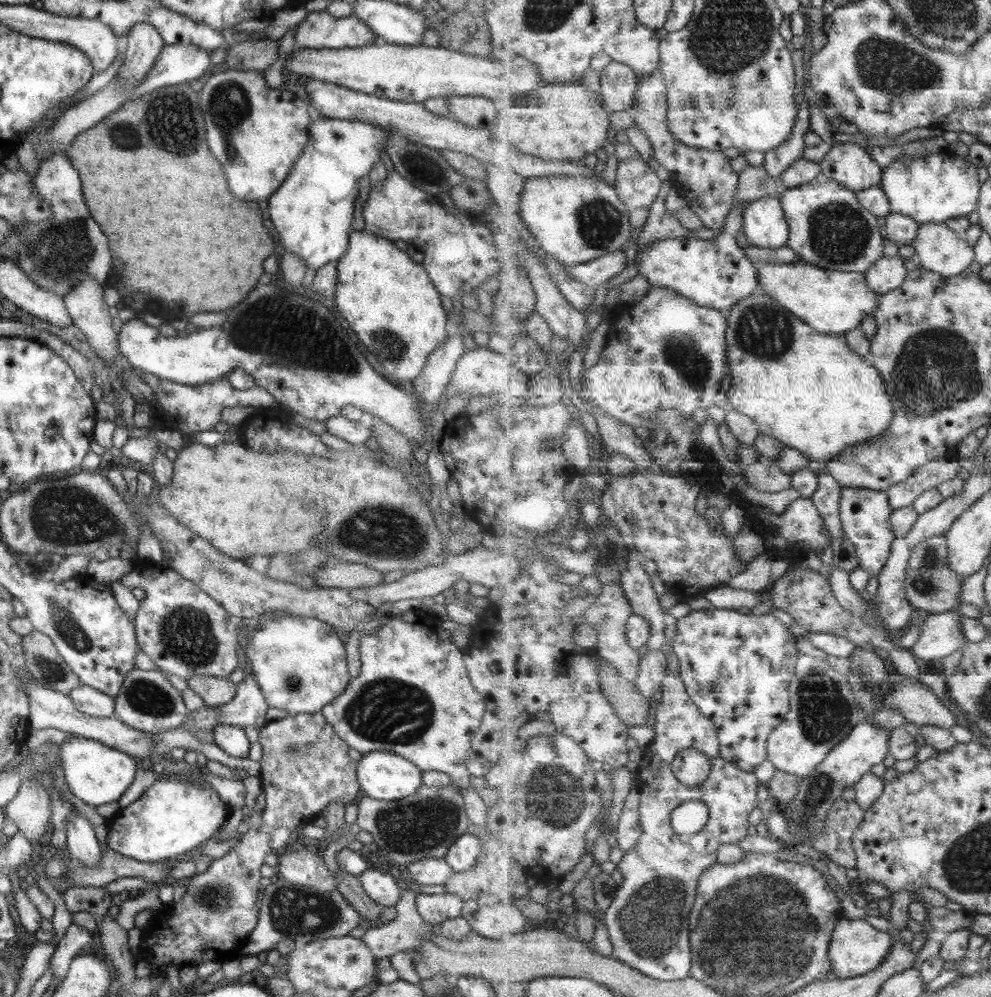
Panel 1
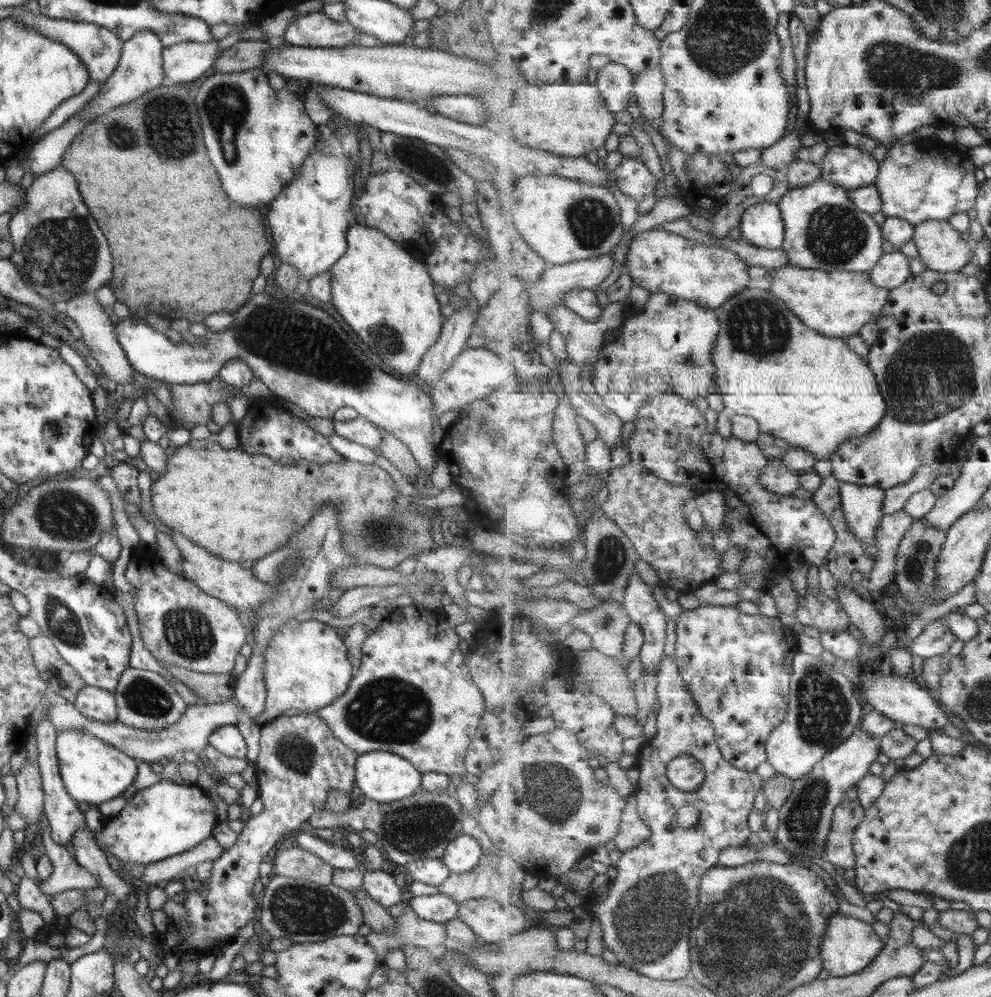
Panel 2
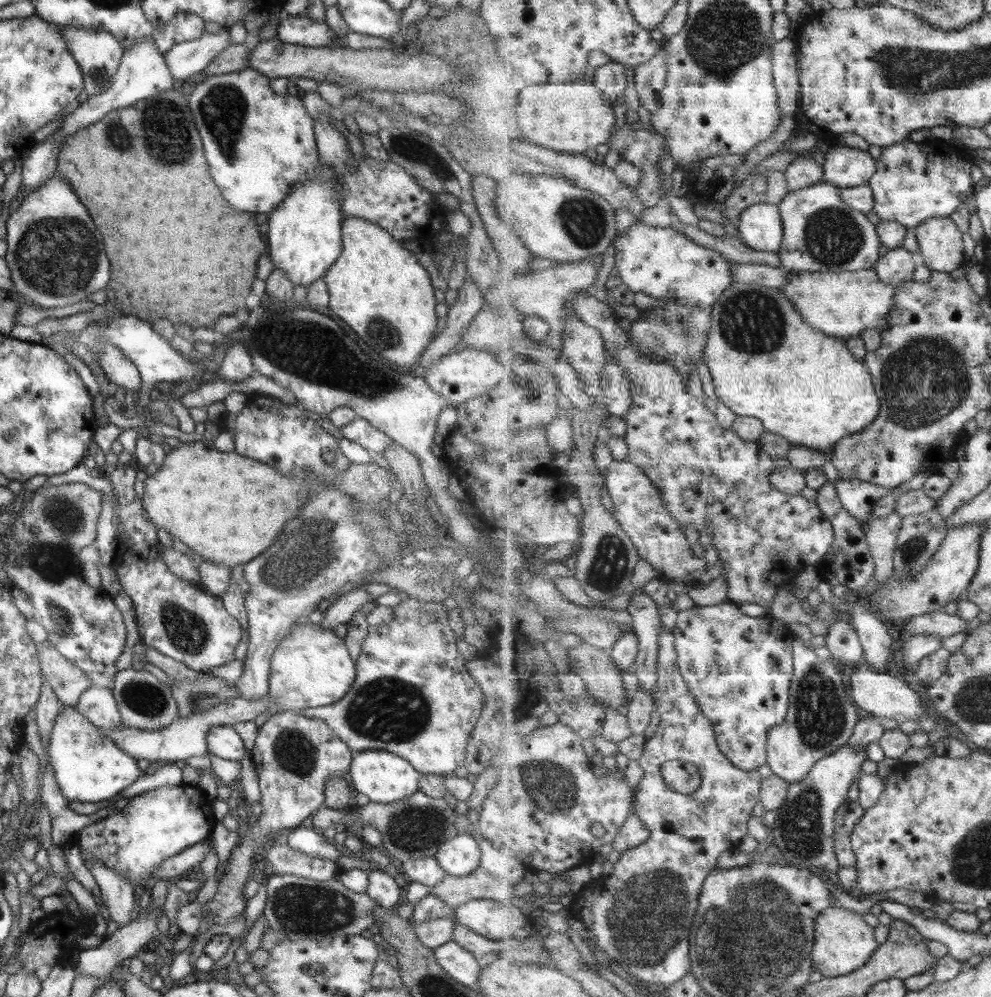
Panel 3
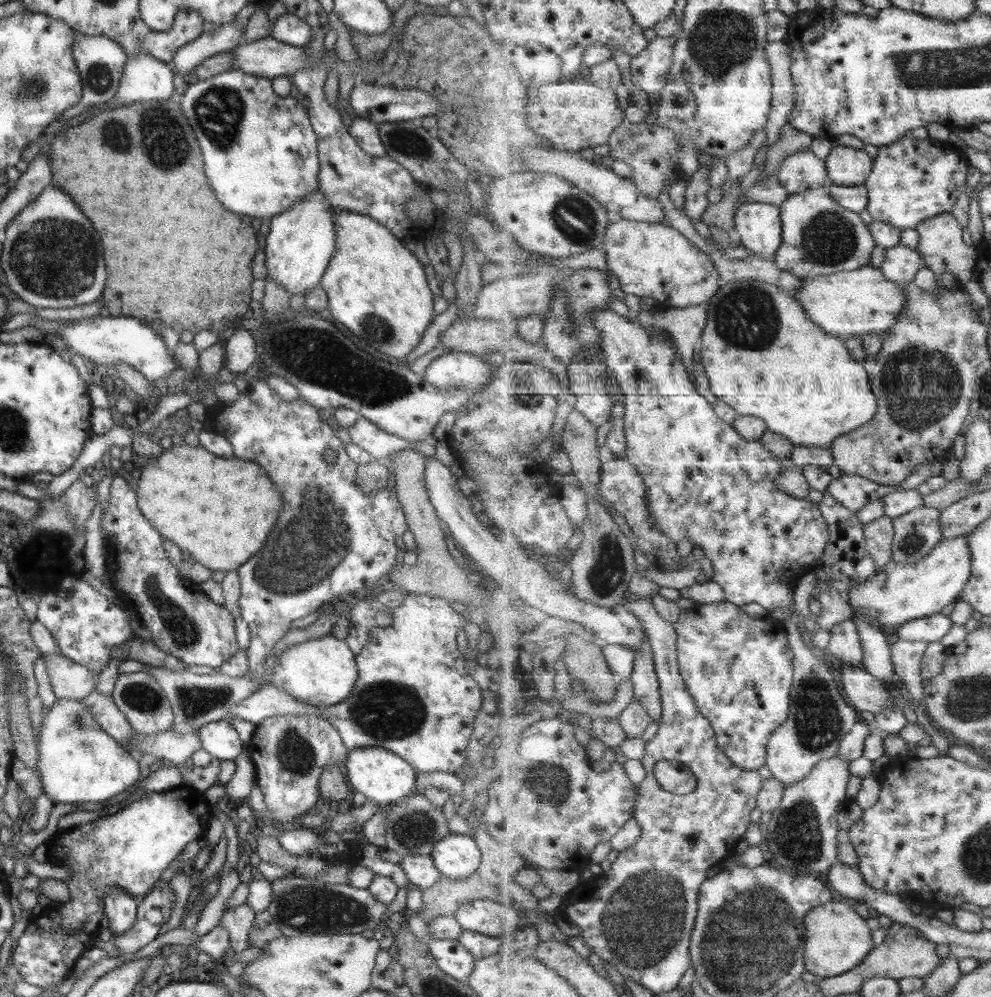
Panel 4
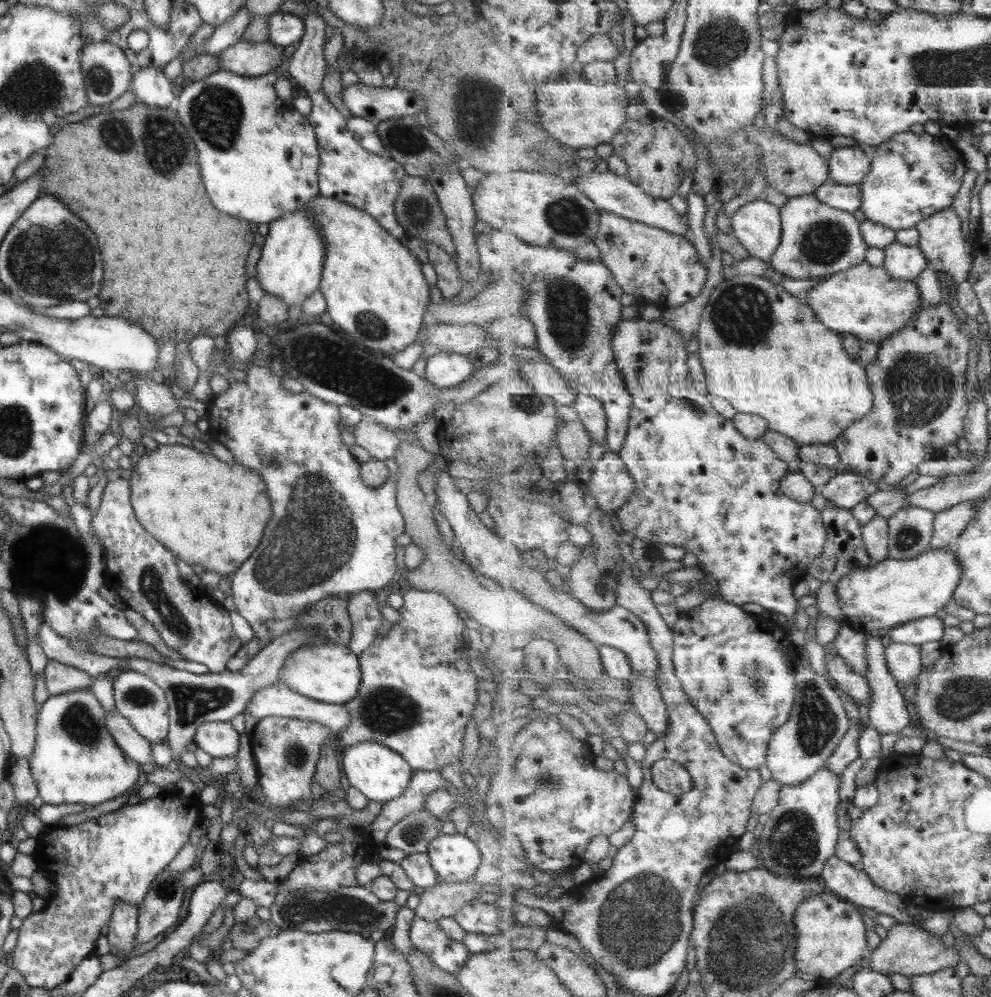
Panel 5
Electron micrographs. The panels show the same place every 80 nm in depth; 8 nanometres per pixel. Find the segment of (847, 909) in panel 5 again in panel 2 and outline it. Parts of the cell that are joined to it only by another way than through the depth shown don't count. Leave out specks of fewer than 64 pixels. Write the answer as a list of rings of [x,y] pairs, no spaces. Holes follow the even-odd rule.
[[[841,912],[834,914],[828,920],[824,942],[821,945],[824,970],[831,977],[845,977],[850,974],[860,973],[871,965],[885,946],[885,938],[879,938],[875,931],[869,922],[859,920],[847,914],[843,915]]]

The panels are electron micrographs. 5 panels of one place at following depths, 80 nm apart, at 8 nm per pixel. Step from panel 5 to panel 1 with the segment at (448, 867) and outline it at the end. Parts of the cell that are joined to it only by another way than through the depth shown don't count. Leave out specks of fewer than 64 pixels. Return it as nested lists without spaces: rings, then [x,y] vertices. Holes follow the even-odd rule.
[[[470,830],[447,848],[442,859],[451,867],[453,873],[469,870],[480,855],[482,843],[480,835]]]

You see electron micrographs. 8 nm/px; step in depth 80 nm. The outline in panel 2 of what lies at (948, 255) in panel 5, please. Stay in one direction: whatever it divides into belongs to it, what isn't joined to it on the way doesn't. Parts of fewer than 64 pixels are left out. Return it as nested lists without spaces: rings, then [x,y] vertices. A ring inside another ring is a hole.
[[[925,221],[916,225],[916,233],[912,238],[918,246],[919,258],[928,269],[944,273],[957,272],[975,260],[974,243],[968,236],[959,232],[947,221]]]

